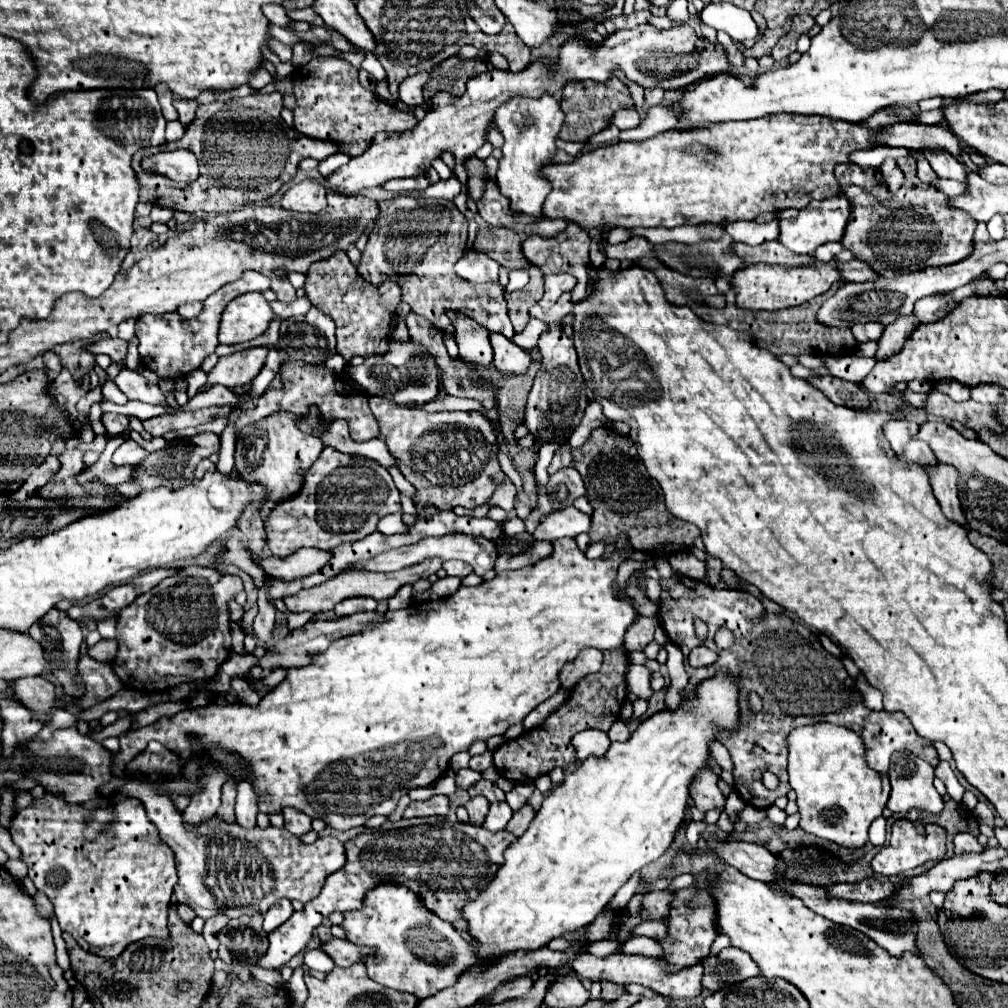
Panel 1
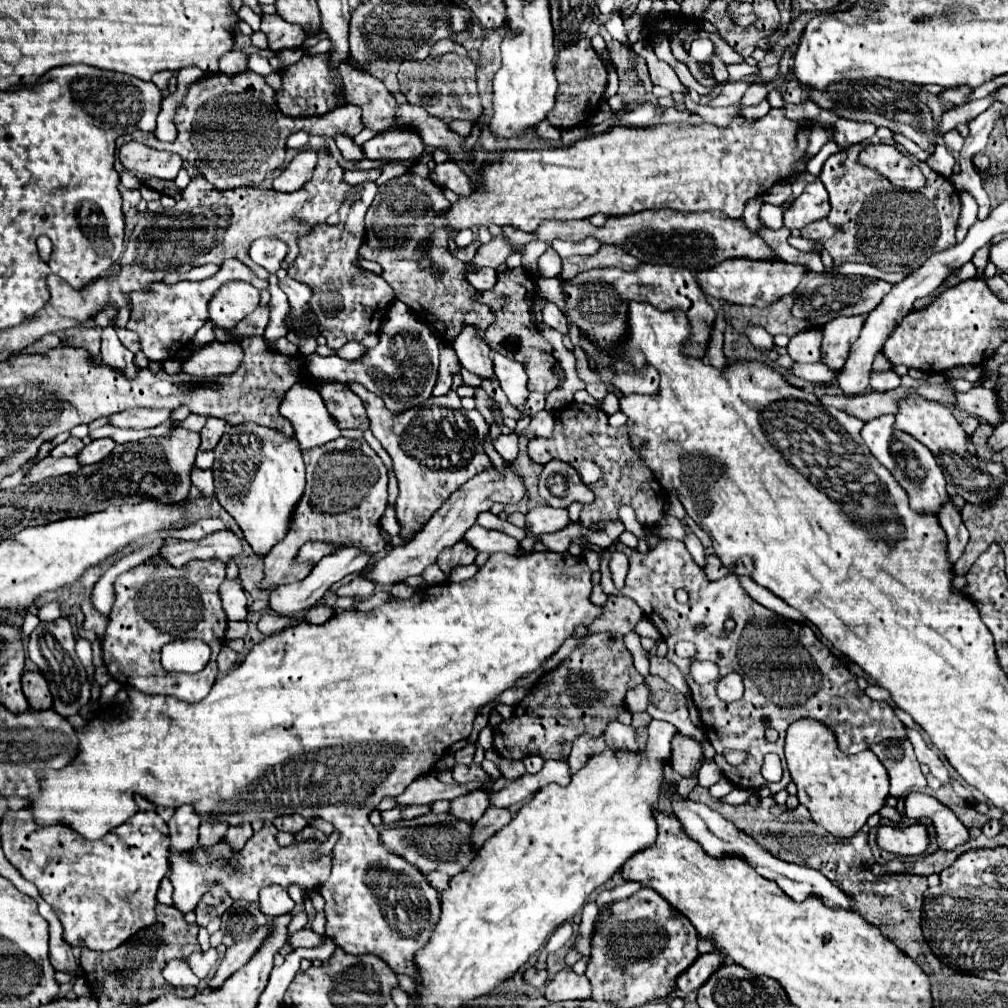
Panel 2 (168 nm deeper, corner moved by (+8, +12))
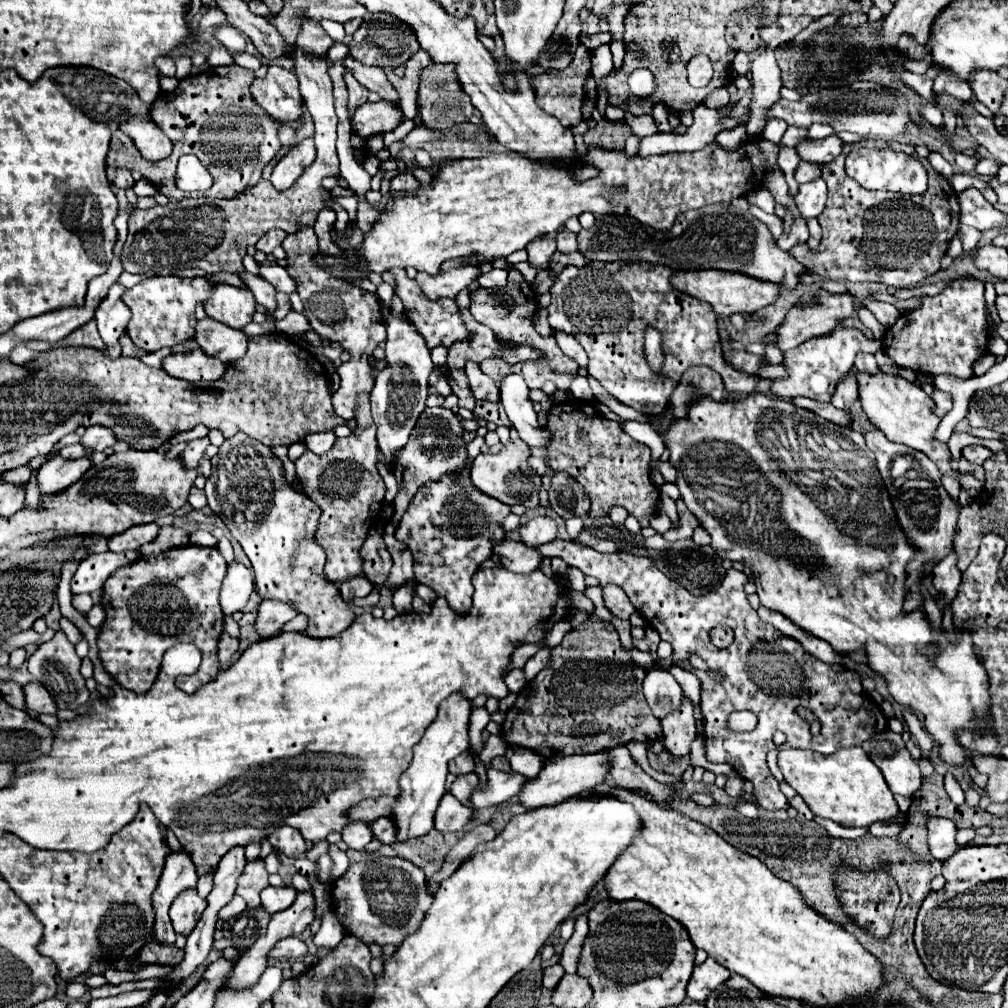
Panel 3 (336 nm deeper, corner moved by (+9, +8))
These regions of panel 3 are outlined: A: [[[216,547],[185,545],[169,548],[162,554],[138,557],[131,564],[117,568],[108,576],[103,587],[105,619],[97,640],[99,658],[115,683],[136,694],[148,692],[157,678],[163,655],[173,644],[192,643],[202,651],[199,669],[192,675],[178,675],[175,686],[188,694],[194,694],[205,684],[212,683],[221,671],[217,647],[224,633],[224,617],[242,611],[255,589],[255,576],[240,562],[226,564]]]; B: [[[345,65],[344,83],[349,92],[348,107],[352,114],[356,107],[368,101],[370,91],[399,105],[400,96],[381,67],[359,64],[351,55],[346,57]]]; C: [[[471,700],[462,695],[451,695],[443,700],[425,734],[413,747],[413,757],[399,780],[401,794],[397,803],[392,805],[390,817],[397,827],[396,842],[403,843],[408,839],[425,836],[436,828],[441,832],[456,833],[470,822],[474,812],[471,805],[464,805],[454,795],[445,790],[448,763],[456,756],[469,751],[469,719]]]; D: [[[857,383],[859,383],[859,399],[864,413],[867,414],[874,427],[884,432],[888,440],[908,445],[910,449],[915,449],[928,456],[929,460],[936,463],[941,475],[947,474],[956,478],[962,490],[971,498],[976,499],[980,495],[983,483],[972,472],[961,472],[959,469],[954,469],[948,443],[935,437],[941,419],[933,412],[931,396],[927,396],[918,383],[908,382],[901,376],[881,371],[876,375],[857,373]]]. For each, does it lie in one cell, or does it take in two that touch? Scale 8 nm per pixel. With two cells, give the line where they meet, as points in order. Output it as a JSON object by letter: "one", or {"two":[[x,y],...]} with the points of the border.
{"A":{"two":[[227,565],[226,573],[221,581],[218,592],[218,602],[221,611],[225,615]]},"B":{"two":[[347,71],[350,70],[370,90]]},"C":{"two":[[446,792],[439,799],[435,809],[434,827]]},"D":"one"}

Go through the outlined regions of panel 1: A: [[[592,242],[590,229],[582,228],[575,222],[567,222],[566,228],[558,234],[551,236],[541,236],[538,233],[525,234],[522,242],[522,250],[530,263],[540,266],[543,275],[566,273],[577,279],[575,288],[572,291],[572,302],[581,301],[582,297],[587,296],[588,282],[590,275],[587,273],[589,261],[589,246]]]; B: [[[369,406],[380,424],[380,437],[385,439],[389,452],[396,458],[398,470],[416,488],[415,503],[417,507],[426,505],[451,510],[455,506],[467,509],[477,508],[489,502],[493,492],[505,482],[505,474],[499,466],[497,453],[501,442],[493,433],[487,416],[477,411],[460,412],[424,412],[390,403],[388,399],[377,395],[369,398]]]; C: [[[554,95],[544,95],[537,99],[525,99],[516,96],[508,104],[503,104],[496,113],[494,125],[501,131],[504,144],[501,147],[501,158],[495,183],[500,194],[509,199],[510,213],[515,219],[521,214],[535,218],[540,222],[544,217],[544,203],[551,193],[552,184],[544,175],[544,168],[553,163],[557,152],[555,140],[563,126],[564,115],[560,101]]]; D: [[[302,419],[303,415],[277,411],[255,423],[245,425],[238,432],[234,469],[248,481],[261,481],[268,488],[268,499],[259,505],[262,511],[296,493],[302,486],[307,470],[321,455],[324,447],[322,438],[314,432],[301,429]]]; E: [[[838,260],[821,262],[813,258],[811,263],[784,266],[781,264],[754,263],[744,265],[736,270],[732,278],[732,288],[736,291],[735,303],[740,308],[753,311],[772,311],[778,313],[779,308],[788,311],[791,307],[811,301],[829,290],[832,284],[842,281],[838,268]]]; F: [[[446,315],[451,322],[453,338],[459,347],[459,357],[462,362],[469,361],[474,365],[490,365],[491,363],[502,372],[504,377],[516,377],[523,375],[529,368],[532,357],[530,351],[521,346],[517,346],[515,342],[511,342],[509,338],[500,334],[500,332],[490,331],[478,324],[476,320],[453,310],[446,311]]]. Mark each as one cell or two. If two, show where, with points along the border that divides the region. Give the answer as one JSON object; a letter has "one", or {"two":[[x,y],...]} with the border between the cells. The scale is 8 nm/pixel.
{"A":"one","B":"one","C":"one","D":"one","E":"one","F":{"two":[[490,331],[489,341],[493,353],[492,362]]}}

